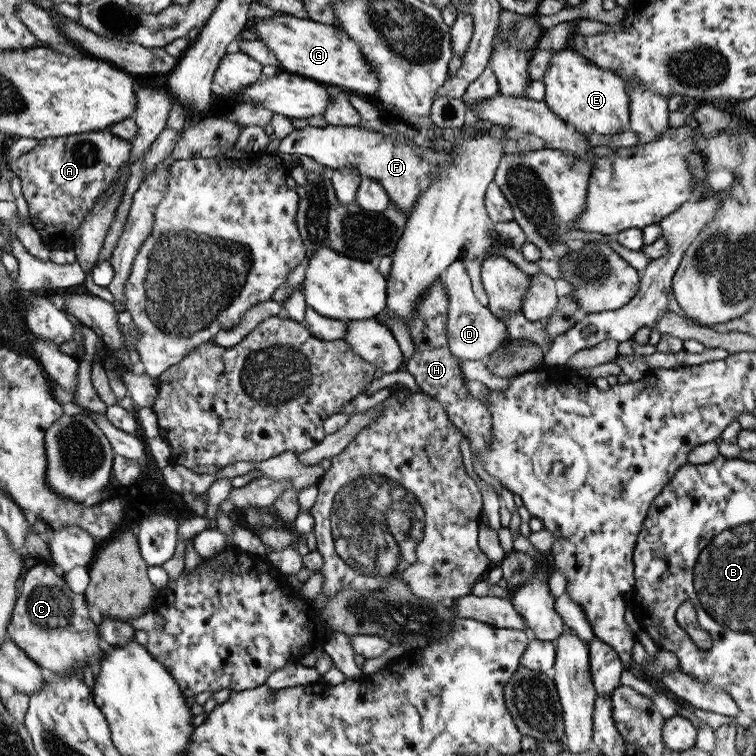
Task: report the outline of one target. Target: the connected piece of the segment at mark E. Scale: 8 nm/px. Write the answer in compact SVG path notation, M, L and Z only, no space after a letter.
M570 47L554 51L546 67L544 101L580 133L614 135L628 130L630 98L622 77L589 61Z

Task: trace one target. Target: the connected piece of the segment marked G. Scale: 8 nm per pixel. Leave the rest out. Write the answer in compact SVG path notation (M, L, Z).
M282 13L276 17L253 19L250 28L258 36L258 40L262 41L276 56L283 72L300 75L326 86L341 86L346 93L353 92L362 96L376 97L380 86L380 78L376 70L372 70L372 66L367 64L358 44L338 27L314 22L303 15Z

